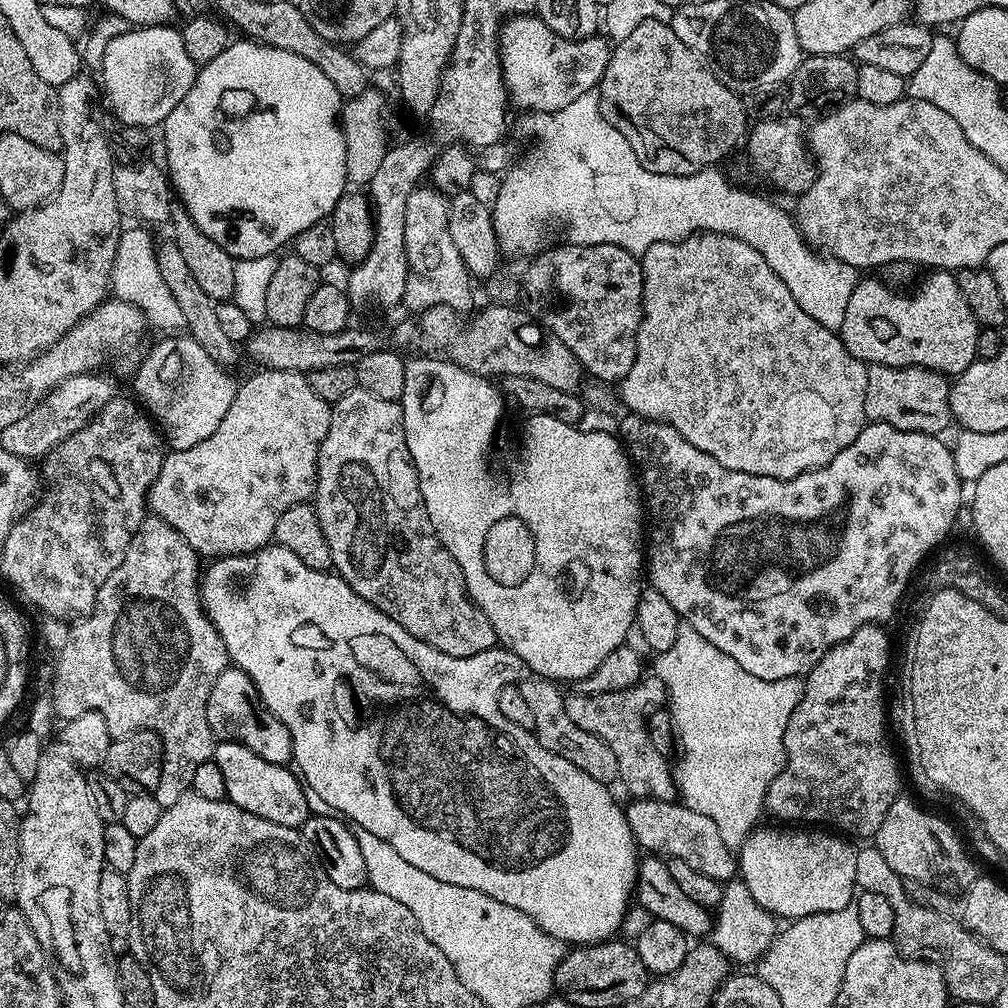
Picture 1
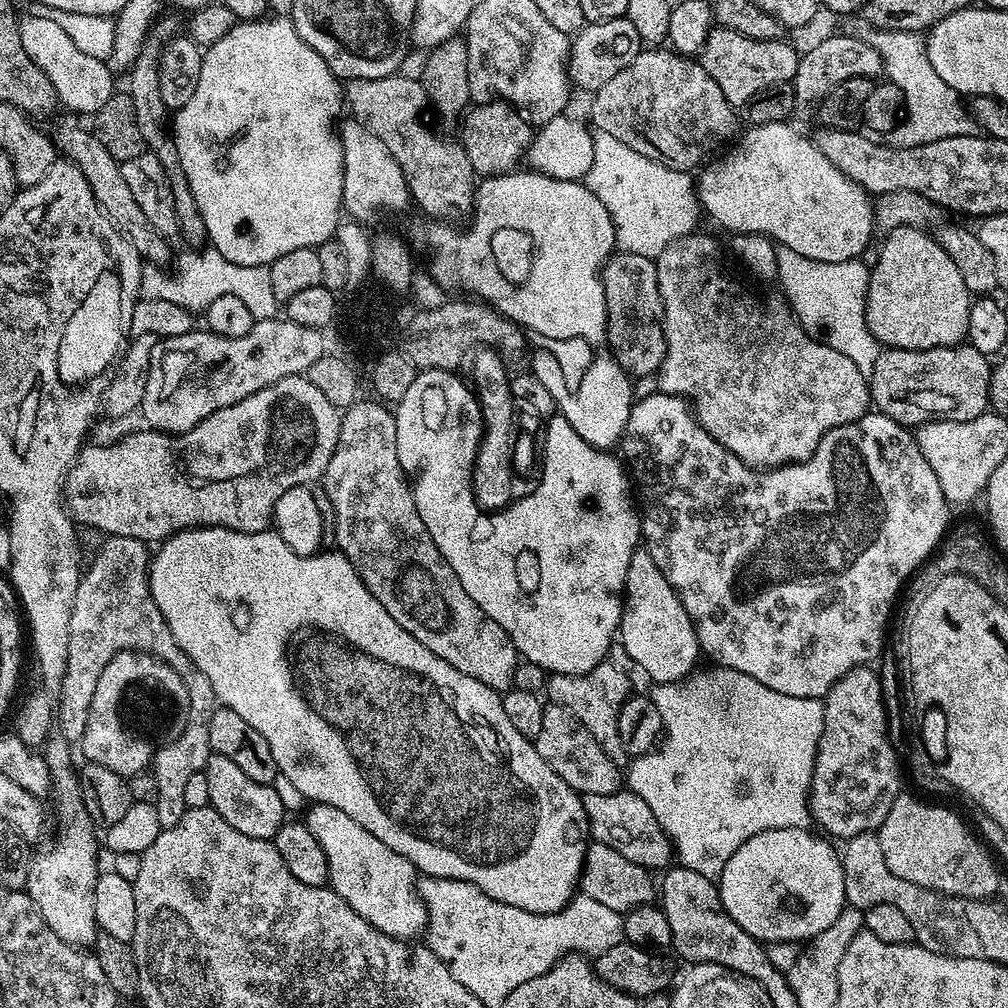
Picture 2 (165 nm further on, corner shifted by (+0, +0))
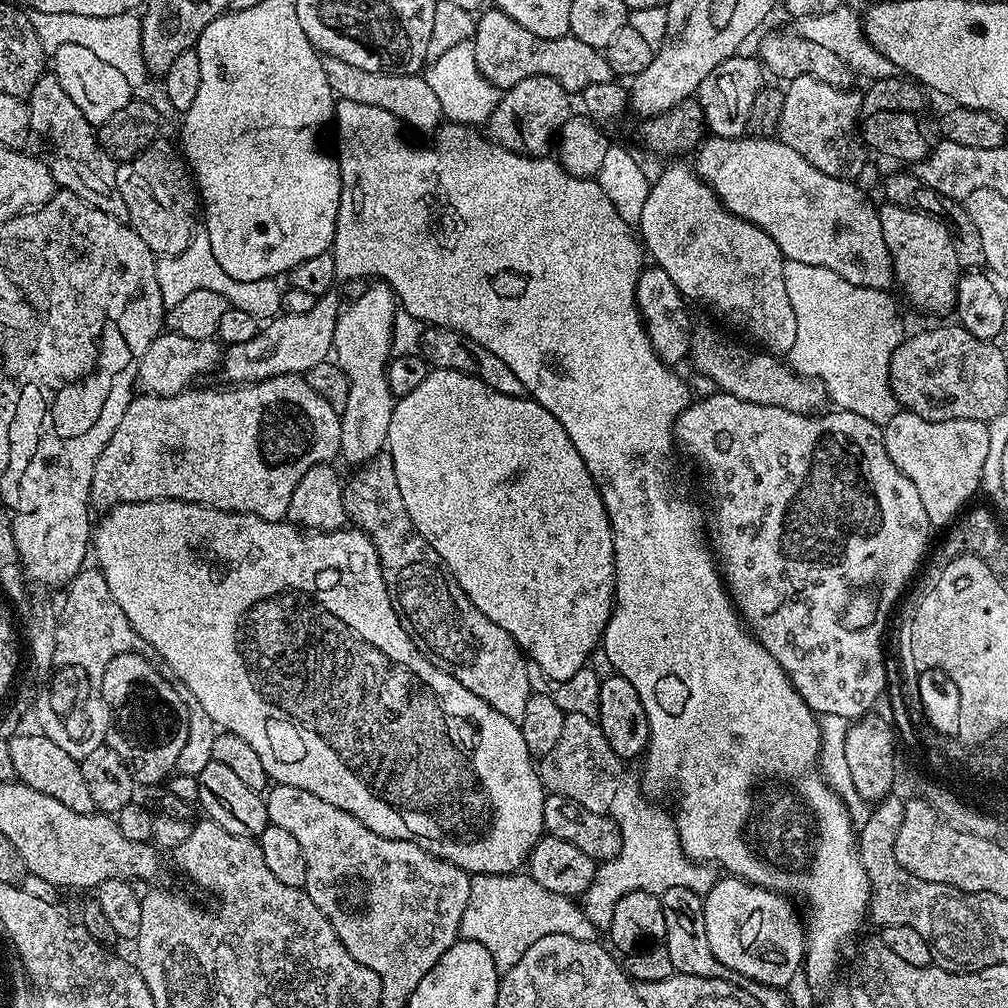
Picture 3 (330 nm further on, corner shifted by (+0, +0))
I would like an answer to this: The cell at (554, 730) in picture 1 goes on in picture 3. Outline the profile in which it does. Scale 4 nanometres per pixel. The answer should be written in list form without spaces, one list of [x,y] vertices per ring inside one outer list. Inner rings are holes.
[[[577,712],[565,715],[562,735],[554,750],[538,760],[540,781],[551,795],[570,798],[586,810],[603,813],[611,809],[614,794],[618,794],[618,786],[626,779],[624,768],[625,761],[610,750],[610,742],[606,742],[606,734],[602,734],[599,723]]]

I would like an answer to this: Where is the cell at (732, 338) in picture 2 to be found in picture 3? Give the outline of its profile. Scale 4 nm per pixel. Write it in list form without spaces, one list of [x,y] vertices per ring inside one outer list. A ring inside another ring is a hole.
[[[704,328],[701,332],[700,329],[693,331],[690,364],[706,379],[713,380],[719,391],[734,394],[734,398],[742,398],[746,402],[778,406],[805,414],[819,413],[825,407],[823,404],[826,404],[826,393],[823,384],[807,376],[799,376],[781,357],[763,350],[751,352],[747,348],[749,345],[744,344],[735,344],[734,341],[719,336],[712,328]]]

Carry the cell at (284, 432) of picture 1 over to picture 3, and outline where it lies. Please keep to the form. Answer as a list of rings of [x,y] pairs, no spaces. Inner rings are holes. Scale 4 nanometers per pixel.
[[[303,375],[275,376],[269,380],[259,380],[256,384],[242,384],[225,387],[225,392],[196,392],[185,390],[177,396],[149,396],[137,395],[127,401],[128,409],[122,414],[122,422],[118,422],[118,430],[106,442],[106,450],[98,454],[98,462],[94,466],[94,482],[90,504],[93,509],[107,510],[117,508],[120,504],[133,504],[134,502],[150,502],[151,500],[185,500],[191,504],[204,504],[208,508],[217,508],[223,512],[241,512],[254,514],[263,520],[284,520],[288,516],[290,498],[294,498],[294,486],[302,482],[302,474],[310,470],[310,466],[327,464],[340,456],[340,413],[317,394]]]

